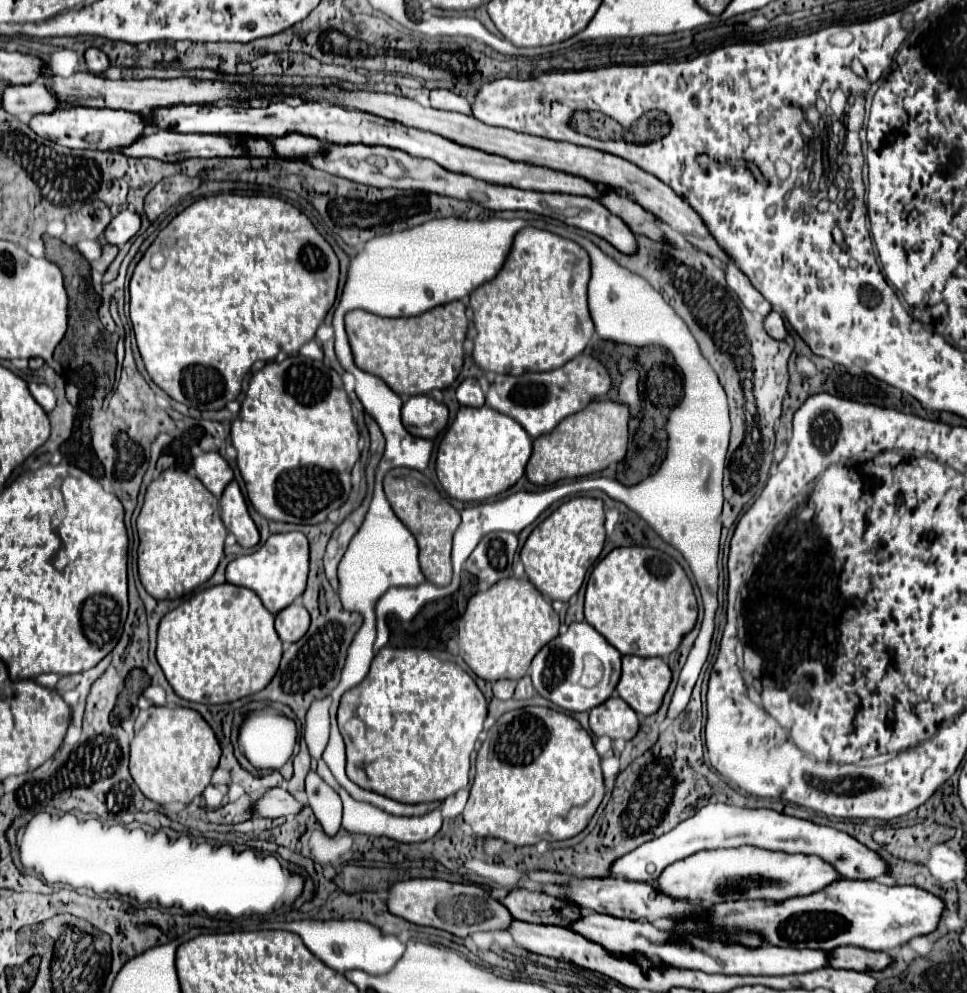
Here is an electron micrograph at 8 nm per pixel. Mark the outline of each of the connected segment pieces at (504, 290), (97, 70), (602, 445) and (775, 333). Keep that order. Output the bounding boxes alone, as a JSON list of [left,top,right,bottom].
[[470,228,594,376],[84,48,110,76],[526,400,630,486],[764,310,786,340]]

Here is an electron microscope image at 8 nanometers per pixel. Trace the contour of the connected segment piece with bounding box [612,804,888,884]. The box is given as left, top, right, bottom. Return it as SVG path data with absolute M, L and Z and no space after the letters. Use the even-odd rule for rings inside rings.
M706 804L702 806L694 816L688 820L680 822L674 830L668 834L650 840L642 844L640 848L632 850L630 854L622 856L620 860L614 862L612 874L622 876L626 880L636 880L636 882L652 882L658 880L662 874L662 868L688 858L690 854L698 850L714 850L714 848L738 848L738 846L758 846L764 850L778 850L778 852L788 852L788 854L808 854L808 856L818 856L826 860L828 864L834 866L834 870L840 872L842 878L856 878L856 880L874 880L876 876L886 874L888 866L886 862L854 840L850 834L834 830L830 826L820 826L810 820L802 820L796 816L780 814L768 808L736 808L728 804Z

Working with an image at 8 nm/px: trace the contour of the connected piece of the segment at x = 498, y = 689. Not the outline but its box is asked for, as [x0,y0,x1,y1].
[492,680,516,700]

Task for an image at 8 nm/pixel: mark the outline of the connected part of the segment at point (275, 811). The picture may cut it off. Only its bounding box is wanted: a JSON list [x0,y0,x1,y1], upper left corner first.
[250,788,302,818]

